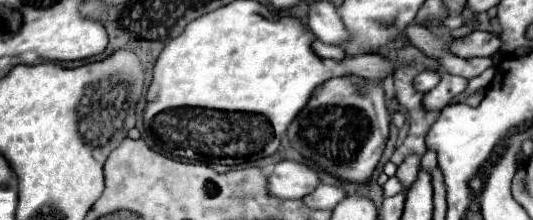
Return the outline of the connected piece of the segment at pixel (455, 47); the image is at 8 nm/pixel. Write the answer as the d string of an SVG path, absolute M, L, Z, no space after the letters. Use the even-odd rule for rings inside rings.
M472 31L466 37L452 39L450 51L458 53L458 57L488 57L498 51L502 45L500 37L486 31Z

